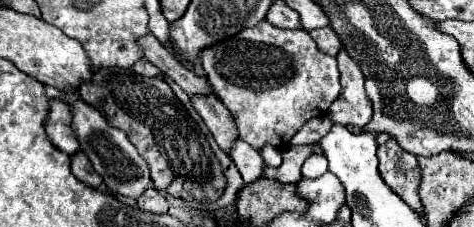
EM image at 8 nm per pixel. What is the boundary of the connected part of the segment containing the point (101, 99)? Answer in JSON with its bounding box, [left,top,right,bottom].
[79,69,227,201]

